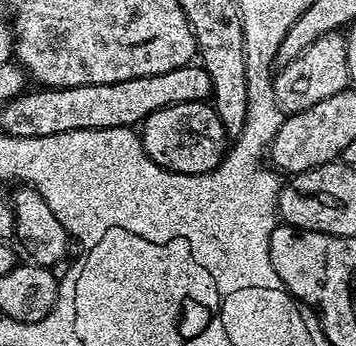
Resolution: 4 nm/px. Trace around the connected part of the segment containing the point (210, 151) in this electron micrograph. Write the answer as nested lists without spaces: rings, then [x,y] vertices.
[[[202,100],[158,108],[143,121],[141,139],[145,154],[149,154],[157,166],[185,174],[201,174],[213,170],[223,161],[229,148],[229,137],[221,118],[210,103]]]

